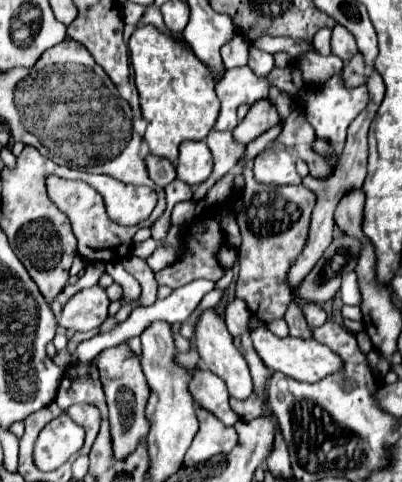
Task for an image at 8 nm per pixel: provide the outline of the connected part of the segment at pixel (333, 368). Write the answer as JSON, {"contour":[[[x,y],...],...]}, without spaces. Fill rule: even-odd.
{"contour":[[[266,326],[252,330],[251,339],[256,354],[262,358],[262,362],[268,370],[282,372],[282,374],[302,380],[302,382],[318,382],[320,378],[324,378],[332,372],[338,372],[342,368],[342,360],[336,354],[332,354],[332,350],[328,346],[324,346],[316,340],[304,340],[304,338],[294,338],[294,336],[278,338]]]}

